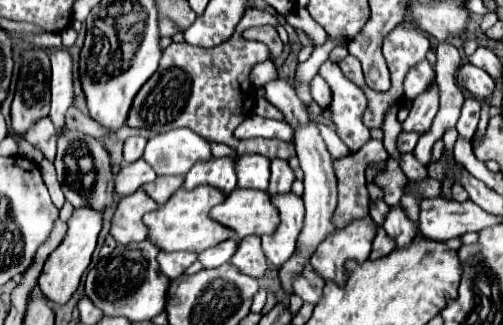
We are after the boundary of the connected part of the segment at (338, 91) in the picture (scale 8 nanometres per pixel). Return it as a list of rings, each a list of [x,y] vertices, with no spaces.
[[[332,61],[322,63],[318,75],[332,89],[330,109],[332,109],[338,137],[348,145],[350,151],[362,149],[370,139],[370,131],[362,121],[362,115],[368,107],[368,99],[366,99],[364,91],[358,85],[354,85],[352,81],[348,81],[342,75],[340,67]]]

